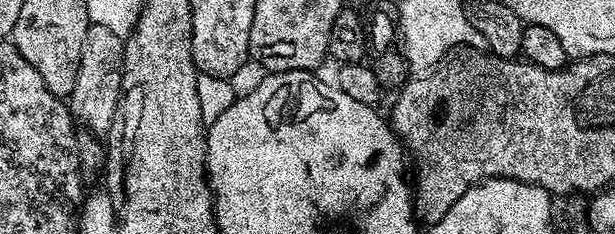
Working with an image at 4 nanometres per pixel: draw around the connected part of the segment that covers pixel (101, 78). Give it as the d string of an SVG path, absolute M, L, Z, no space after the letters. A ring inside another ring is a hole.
M90 25L87 40L83 40L79 77L75 80L75 88L67 99L67 105L72 110L74 119L96 136L108 135L111 124L115 120L115 112L121 99L124 59L124 41L107 28Z

